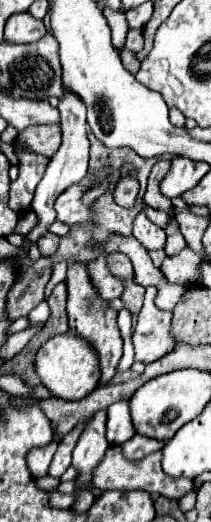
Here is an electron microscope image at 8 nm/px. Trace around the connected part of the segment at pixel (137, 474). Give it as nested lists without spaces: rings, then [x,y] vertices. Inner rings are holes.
[[[109,446],[103,460],[93,471],[93,483],[102,491],[107,490],[120,490],[123,492],[129,492],[132,490],[145,490],[145,492],[155,492],[155,494],[161,494],[165,498],[183,498],[189,490],[191,490],[191,480],[187,478],[169,478],[163,470],[161,470],[161,452],[153,452],[149,454],[147,458],[141,458],[137,462],[125,458],[123,460],[123,454],[121,454],[121,446]]]

